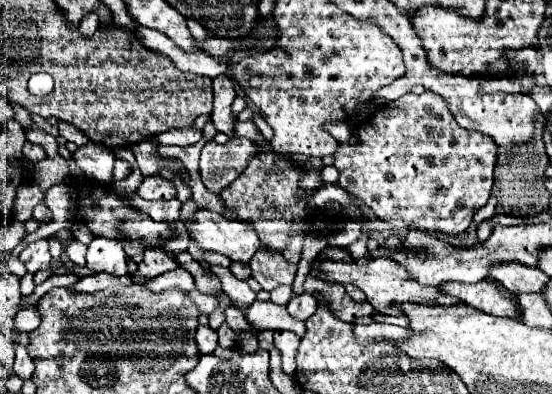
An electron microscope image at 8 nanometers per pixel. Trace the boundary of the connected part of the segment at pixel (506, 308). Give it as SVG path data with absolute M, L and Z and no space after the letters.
M445 282L439 286L439 290L443 290L445 294L451 294L455 298L459 298L461 302L483 310L487 314L493 316L507 316L507 318L519 318L521 310L519 304L513 296L503 294L495 282L477 282L477 284L461 284L461 282Z

